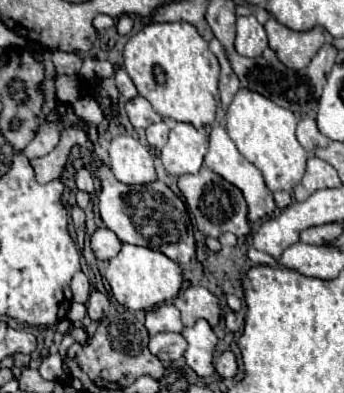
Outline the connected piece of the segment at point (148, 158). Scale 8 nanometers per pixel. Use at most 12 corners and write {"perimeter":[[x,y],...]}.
{"perimeter":[[132,135],[110,143],[110,169],[120,183],[156,179],[154,157]]}

